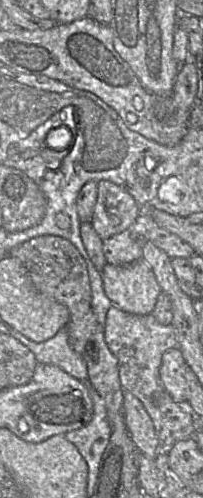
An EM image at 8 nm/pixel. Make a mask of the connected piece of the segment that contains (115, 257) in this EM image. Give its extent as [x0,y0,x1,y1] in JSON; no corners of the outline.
[102,229,142,266]

